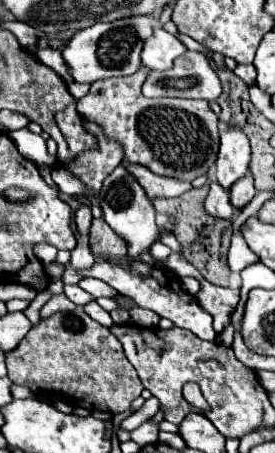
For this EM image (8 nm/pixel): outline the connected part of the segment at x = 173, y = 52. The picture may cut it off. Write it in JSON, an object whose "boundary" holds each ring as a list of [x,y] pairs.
{"boundary":[[[156,26],[154,34],[144,42],[142,64],[150,70],[170,70],[182,52],[186,52],[186,46],[174,34],[168,34],[162,26]]]}

